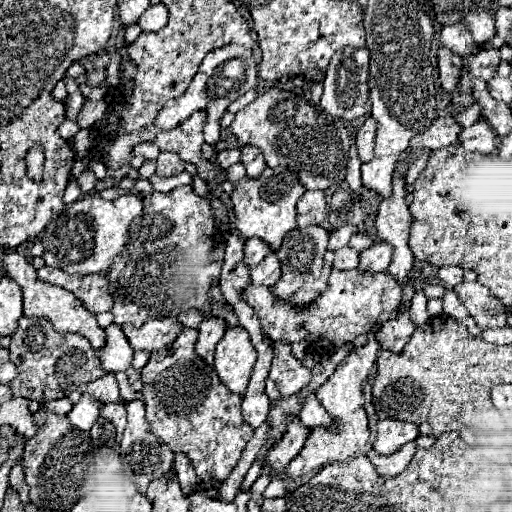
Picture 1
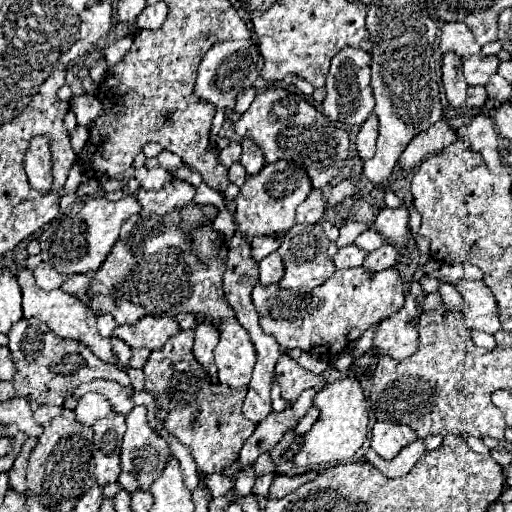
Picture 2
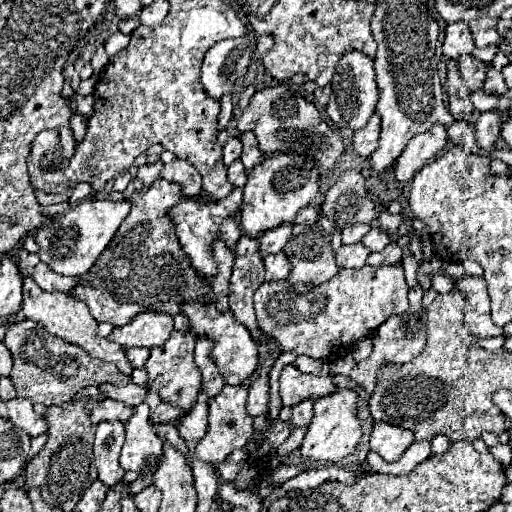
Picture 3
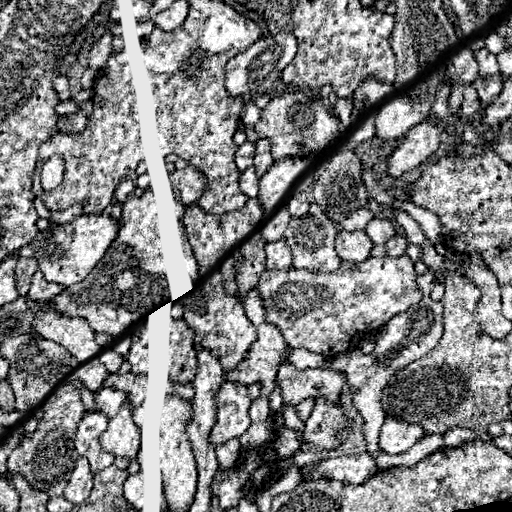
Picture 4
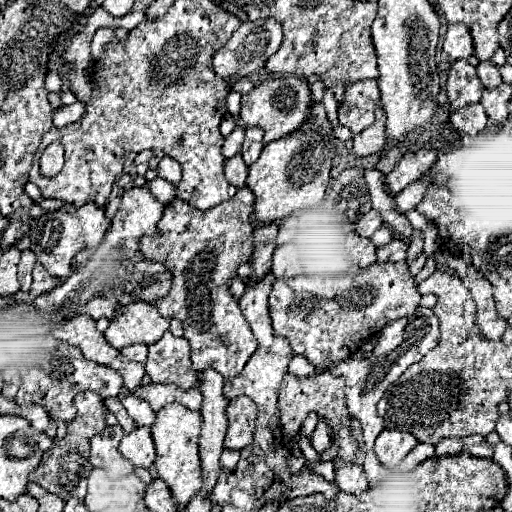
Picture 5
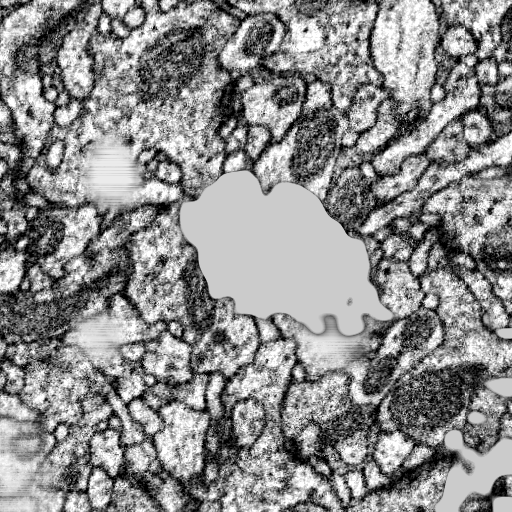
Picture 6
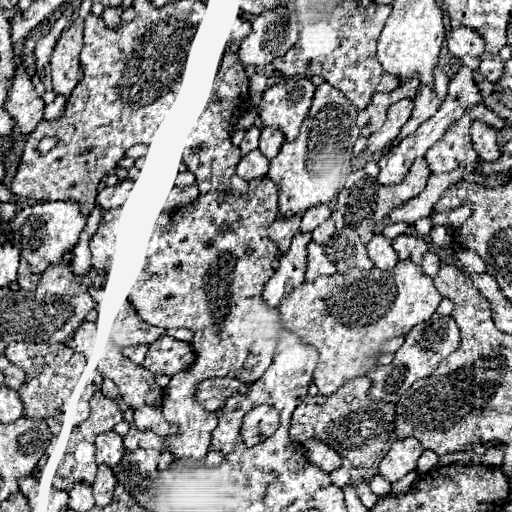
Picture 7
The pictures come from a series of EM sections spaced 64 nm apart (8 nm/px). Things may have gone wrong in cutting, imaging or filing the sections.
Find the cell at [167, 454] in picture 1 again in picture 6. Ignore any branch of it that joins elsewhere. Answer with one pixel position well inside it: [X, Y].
[138, 458]

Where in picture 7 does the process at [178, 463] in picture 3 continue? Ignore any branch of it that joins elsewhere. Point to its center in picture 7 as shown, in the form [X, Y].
[201, 268]

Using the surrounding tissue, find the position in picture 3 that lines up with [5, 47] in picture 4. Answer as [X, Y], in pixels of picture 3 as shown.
[5, 44]

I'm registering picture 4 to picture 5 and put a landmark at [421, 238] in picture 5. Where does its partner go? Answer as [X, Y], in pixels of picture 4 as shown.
[425, 232]

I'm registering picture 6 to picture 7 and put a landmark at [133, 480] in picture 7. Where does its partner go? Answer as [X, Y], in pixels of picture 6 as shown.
[131, 479]

